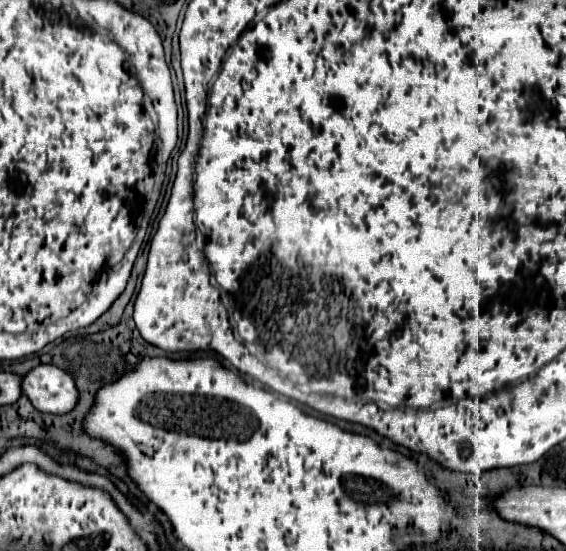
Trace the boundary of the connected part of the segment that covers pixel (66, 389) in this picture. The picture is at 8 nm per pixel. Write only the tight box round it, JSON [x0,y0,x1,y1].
[23,365,79,415]

